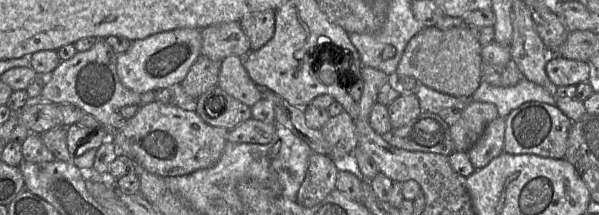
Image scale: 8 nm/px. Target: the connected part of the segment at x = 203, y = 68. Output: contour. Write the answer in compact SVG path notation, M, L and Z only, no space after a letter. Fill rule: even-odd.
M200 55L180 85L189 96L197 99L218 84L220 69L221 61Z

